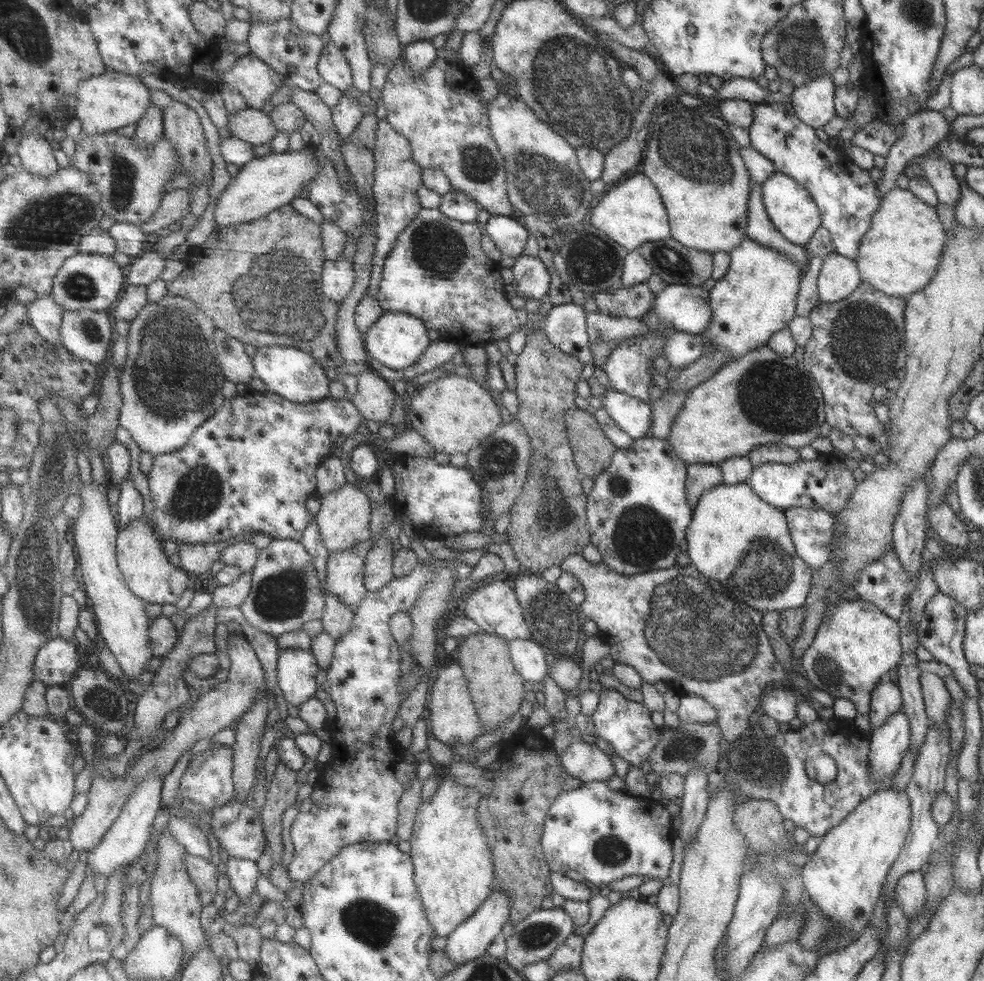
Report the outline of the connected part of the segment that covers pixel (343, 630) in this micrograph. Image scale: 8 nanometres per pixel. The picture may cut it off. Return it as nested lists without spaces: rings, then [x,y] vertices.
[[[329,592],[326,596],[325,615],[322,618],[325,631],[338,641],[349,634],[349,631],[353,628],[354,620],[355,610],[351,610],[334,593]]]

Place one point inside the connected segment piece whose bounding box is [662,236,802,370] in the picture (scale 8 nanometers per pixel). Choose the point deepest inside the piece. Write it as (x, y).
(756, 297)

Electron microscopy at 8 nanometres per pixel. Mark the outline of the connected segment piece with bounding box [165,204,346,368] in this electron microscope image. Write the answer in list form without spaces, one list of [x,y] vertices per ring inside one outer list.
[[[293,205],[278,208],[262,219],[215,227],[202,245],[190,248],[186,260],[186,276],[179,275],[170,283],[165,282],[165,288],[173,296],[184,296],[199,304],[207,316],[215,320],[217,329],[223,329],[229,336],[257,349],[271,345],[301,348],[315,356],[325,368],[337,368],[346,363],[339,354],[341,303],[329,300],[322,290],[322,274],[327,261],[322,224],[315,224]]]

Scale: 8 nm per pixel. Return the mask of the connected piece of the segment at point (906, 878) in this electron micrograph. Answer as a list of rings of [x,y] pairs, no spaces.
[[[919,870],[903,874],[895,884],[894,901],[905,916],[912,918],[923,910],[923,900],[927,896],[923,875]]]

